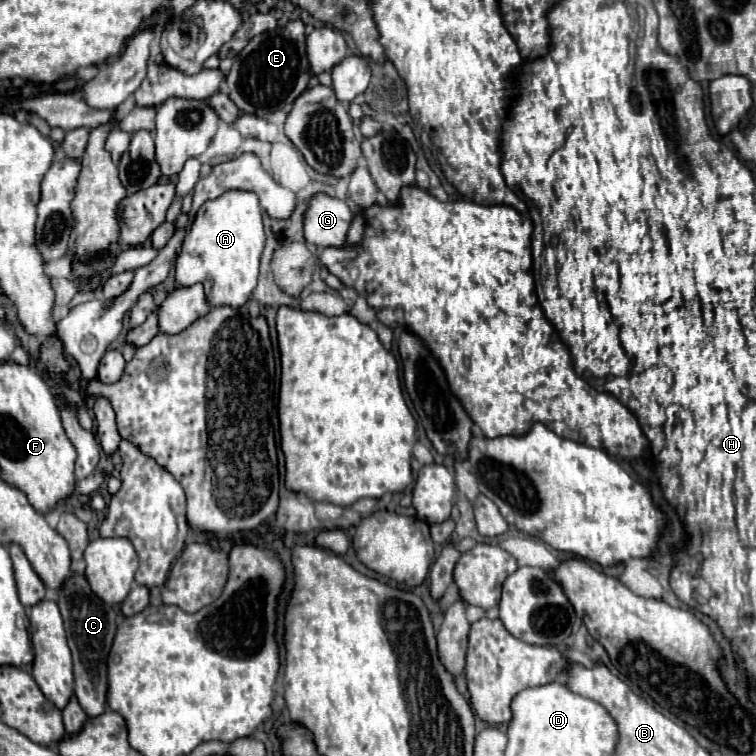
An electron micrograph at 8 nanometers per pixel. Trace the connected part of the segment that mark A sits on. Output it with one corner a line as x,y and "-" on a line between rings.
226,191
198,209
174,265
176,283
190,287
200,281
210,305
242,307
256,287
262,249
264,225
258,197
252,191

